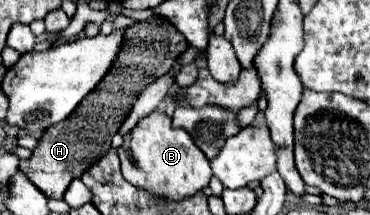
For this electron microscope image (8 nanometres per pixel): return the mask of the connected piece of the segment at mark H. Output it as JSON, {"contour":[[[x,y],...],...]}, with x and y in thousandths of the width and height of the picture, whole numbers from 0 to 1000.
{"contour":[[[411,88],[351,116],[341,135],[330,237],[281,377],[205,498],[205,516],[178,563],[141,581],[119,609],[103,656],[103,684],[86,702],[86,730],[54,749],[49,786],[130,926],[168,926],[195,833],[216,823],[270,730],[281,730],[281,712],[297,702],[303,628],[319,619],[373,442],[427,358],[449,349],[465,293],[503,237],[503,219],[508,191],[497,181],[497,163],[454,98]]]}

